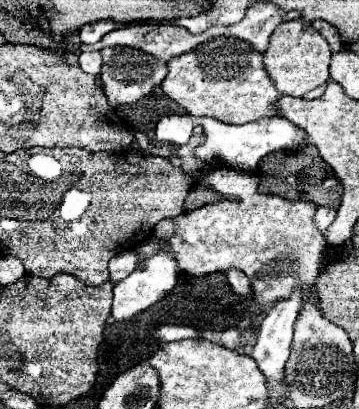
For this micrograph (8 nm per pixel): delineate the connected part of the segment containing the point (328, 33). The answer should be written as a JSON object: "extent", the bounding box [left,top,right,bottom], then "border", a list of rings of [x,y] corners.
{"extent":[312,19,342,51],"border":[[[316,19],[316,21],[312,23],[312,27],[330,43],[330,49],[332,49],[332,51],[340,51],[340,49],[342,49],[340,31],[338,31],[334,25],[330,25],[330,23],[322,21],[322,19]]]}

